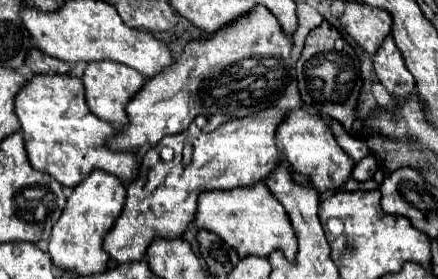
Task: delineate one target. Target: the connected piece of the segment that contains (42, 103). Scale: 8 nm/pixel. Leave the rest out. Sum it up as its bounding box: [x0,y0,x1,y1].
[16,74,138,188]

